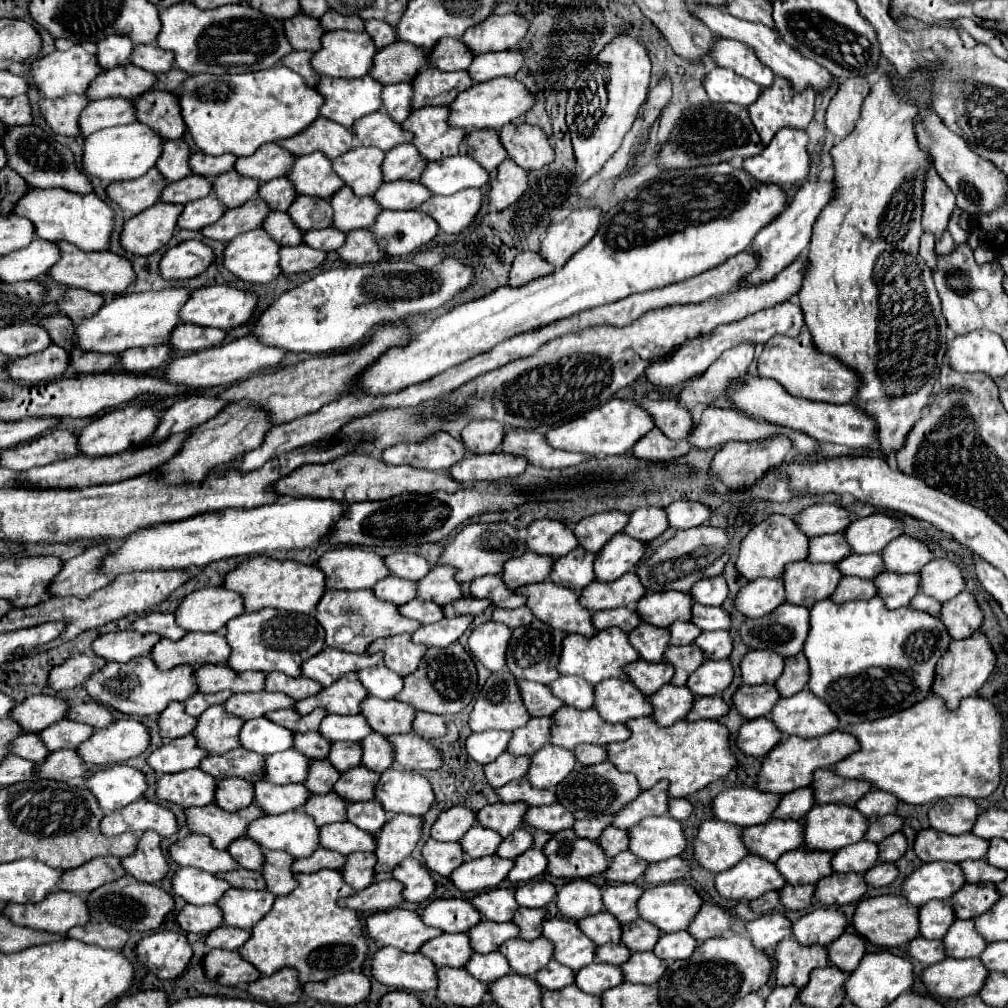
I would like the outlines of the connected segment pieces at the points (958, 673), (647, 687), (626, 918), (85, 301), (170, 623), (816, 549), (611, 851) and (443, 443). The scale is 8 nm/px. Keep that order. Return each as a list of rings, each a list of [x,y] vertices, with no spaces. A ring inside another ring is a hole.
[[[976,631],[974,635],[962,639],[962,641],[952,641],[948,647],[948,653],[938,661],[936,667],[936,679],[934,679],[934,693],[940,695],[948,709],[956,709],[958,703],[964,697],[970,697],[978,693],[978,689],[984,685],[984,681],[990,677],[990,673],[996,667],[996,653],[988,641],[988,637],[982,631]]]
[[[638,659],[626,667],[626,675],[632,679],[632,683],[636,683],[636,687],[642,693],[652,695],[662,685],[670,683],[670,679],[674,675],[674,667],[668,661],[650,663],[650,661]]]
[[[620,883],[620,885],[608,885],[602,889],[602,899],[604,899],[604,907],[606,911],[610,911],[622,925],[632,923],[636,919],[640,919],[638,915],[638,899],[642,895],[644,889],[640,889],[638,885],[628,885],[628,883]]]
[[[68,289],[66,297],[58,301],[58,307],[64,315],[68,315],[72,321],[86,319],[90,315],[96,315],[98,309],[104,305],[104,297],[98,293],[90,293],[84,289]]]
[[[146,613],[144,617],[138,617],[130,625],[130,629],[138,631],[138,633],[158,633],[172,641],[178,641],[186,635],[186,629],[176,625],[174,613]]]
[[[842,533],[820,535],[820,537],[810,539],[808,561],[812,563],[840,563],[848,555],[852,555],[852,551]]]
[[[610,825],[610,827],[604,829],[604,833],[602,833],[602,837],[598,839],[598,843],[604,847],[604,851],[606,851],[610,857],[614,857],[614,855],[618,855],[618,853],[622,853],[622,851],[628,849],[628,845],[630,845],[630,835],[628,835],[628,831],[622,831],[622,829]]]
[[[438,433],[426,443],[400,443],[382,453],[384,463],[394,465],[412,465],[426,471],[448,471],[466,455],[466,447],[460,439],[454,439],[448,433]]]

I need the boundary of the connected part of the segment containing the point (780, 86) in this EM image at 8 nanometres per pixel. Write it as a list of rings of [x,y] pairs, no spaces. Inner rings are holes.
[[[776,79],[772,87],[762,91],[758,101],[752,103],[748,107],[748,111],[750,111],[750,119],[756,127],[762,143],[768,145],[770,139],[776,135],[776,131],[782,127],[806,129],[808,123],[814,119],[814,103],[816,103],[814,91],[802,91],[802,95],[798,95],[798,91],[794,91],[794,87],[790,87],[790,83],[786,83],[786,79]]]

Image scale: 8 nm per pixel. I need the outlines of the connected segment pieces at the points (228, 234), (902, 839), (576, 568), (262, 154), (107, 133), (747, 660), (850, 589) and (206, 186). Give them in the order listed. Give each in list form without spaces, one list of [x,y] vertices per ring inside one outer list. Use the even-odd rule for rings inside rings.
[[[254,197],[236,209],[228,209],[216,223],[204,227],[202,235],[208,239],[218,239],[228,243],[230,239],[234,239],[244,231],[262,227],[268,213],[270,213],[268,203],[262,201],[260,197]]]
[[[894,833],[880,843],[880,859],[888,861],[888,863],[894,863],[906,853],[906,849],[908,849],[906,835],[904,833]]]
[[[576,547],[568,555],[556,559],[550,579],[558,585],[582,591],[590,581],[596,581],[594,559],[596,559],[596,553],[590,553],[584,547]]]
[[[266,143],[266,147],[260,147],[254,155],[246,157],[246,159],[238,159],[234,169],[240,175],[246,177],[254,177],[260,179],[262,183],[276,179],[276,177],[284,177],[290,167],[294,165],[294,155],[286,149],[282,149],[276,143]]]
[[[130,123],[130,125],[118,125],[110,129],[100,129],[86,137],[84,143],[84,171],[88,175],[94,175],[98,179],[110,181],[126,181],[126,179],[138,179],[148,169],[152,169],[162,155],[162,143],[164,139],[156,135],[148,125],[142,123]]]
[[[750,651],[742,659],[742,681],[746,685],[774,683],[782,675],[784,659],[774,651]]]
[[[844,577],[830,599],[834,603],[846,603],[846,601],[856,601],[856,599],[870,599],[876,593],[878,591],[876,591],[874,581],[858,579],[858,577]]]
[[[188,175],[180,181],[174,181],[166,187],[166,191],[162,191],[162,201],[166,203],[190,203],[196,199],[202,199],[206,195],[212,193],[212,183],[202,177],[202,175]]]

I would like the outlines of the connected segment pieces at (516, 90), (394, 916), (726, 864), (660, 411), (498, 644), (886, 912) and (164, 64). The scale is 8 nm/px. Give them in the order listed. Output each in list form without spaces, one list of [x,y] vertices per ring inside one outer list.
[[[498,77],[492,81],[476,83],[472,89],[464,91],[456,97],[456,101],[450,105],[450,125],[462,127],[462,129],[502,129],[506,123],[512,123],[520,117],[524,117],[532,107],[536,105],[536,95],[524,87],[524,83],[516,81],[514,77]]]
[[[390,909],[374,913],[366,919],[366,927],[370,937],[380,945],[392,945],[408,953],[420,951],[422,943],[442,933],[426,925],[420,919],[418,911],[408,911],[408,909]]]
[[[720,819],[704,821],[694,843],[694,853],[700,865],[712,873],[734,867],[748,855],[746,845],[742,843],[742,827]]]
[[[642,399],[642,407],[646,407],[646,411],[650,411],[654,425],[670,439],[680,441],[686,439],[690,435],[690,429],[694,425],[692,421],[692,413],[688,413],[686,409],[680,409],[676,401],[664,399],[664,401],[650,401],[650,399]]]
[[[488,621],[480,627],[474,629],[474,633],[468,639],[470,651],[472,655],[490,671],[500,671],[506,665],[506,643],[510,641],[512,629],[496,623],[496,621]]]
[[[880,895],[862,899],[854,913],[854,927],[862,937],[882,949],[900,947],[904,943],[910,943],[910,939],[918,935],[918,907],[910,907],[910,903],[902,899],[902,895]]]
[[[136,45],[134,53],[130,57],[130,63],[160,75],[160,73],[166,73],[168,69],[172,69],[174,53],[162,51],[160,47],[154,47],[154,45]]]

